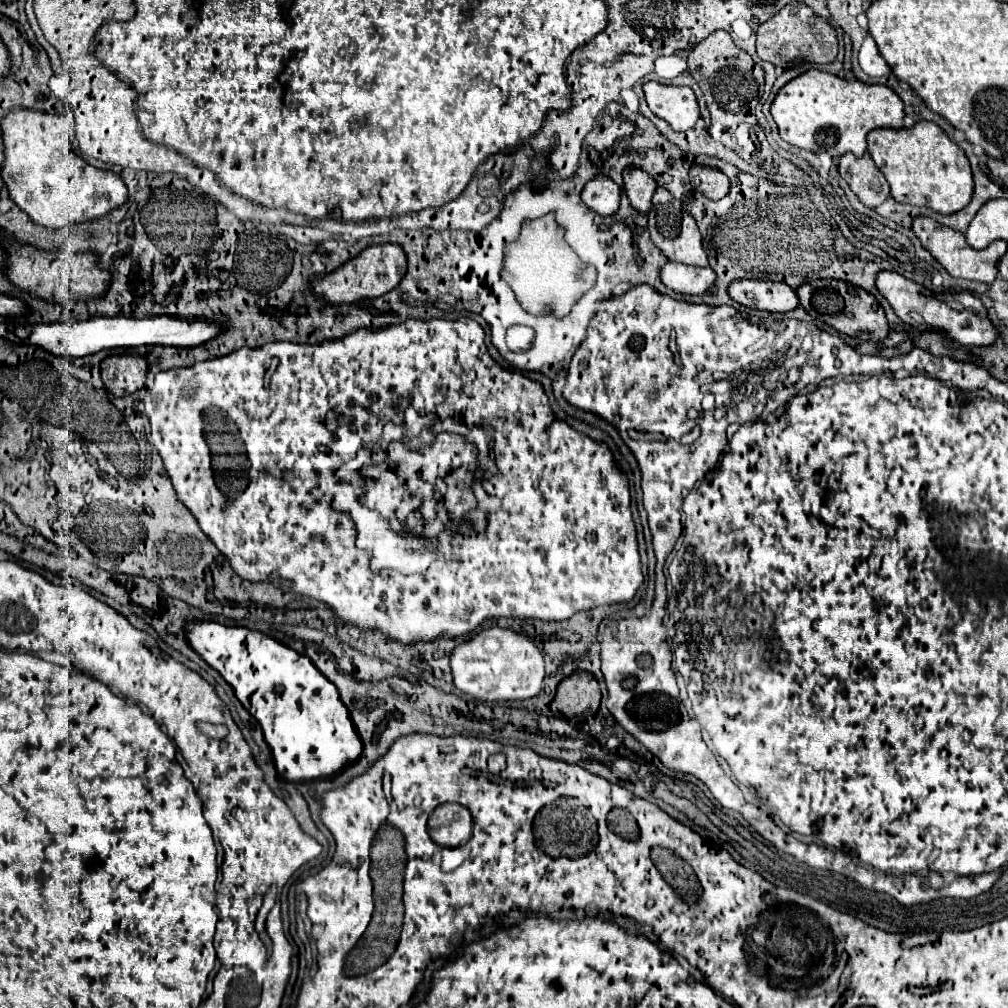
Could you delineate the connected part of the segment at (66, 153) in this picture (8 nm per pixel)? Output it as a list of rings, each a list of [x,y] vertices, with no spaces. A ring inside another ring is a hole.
[[[15,110],[9,112],[1,124],[3,142],[5,142],[5,164],[3,180],[9,190],[9,198],[39,226],[45,228],[65,228],[67,224],[83,224],[107,216],[109,212],[121,208],[127,202],[127,186],[115,172],[99,170],[87,164],[79,154],[73,152],[69,134],[65,130],[63,116],[43,114],[35,110]]]

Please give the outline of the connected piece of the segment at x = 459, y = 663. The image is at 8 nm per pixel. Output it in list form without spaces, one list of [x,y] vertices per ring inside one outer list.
[[[493,626],[479,632],[469,642],[457,646],[451,656],[455,686],[479,702],[515,702],[539,694],[543,686],[543,656],[523,634]]]

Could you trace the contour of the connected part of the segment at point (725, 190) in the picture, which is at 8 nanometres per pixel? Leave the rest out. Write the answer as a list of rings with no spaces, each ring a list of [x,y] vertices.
[[[693,166],[689,170],[689,178],[693,188],[711,200],[721,200],[729,194],[729,178],[717,168]]]

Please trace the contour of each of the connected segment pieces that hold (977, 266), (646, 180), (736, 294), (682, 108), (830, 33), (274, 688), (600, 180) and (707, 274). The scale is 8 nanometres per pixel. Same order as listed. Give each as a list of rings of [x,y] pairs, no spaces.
[[[917,218],[913,220],[913,232],[915,236],[921,240],[923,248],[927,248],[931,252],[931,256],[953,276],[953,278],[967,278],[967,280],[977,280],[977,282],[993,282],[997,278],[997,264],[1001,260],[1001,256],[1007,252],[1007,244],[1005,240],[997,240],[993,244],[989,244],[983,250],[973,250],[967,246],[965,236],[953,228],[945,228],[943,224],[937,224],[931,218]]]
[[[625,168],[623,184],[625,184],[625,194],[627,194],[629,202],[633,204],[633,208],[641,214],[647,214],[651,208],[653,192],[657,190],[655,180],[639,168]]]
[[[737,280],[729,286],[729,296],[747,308],[767,312],[793,312],[801,306],[793,288],[771,280]]]
[[[645,82],[643,92],[647,106],[663,118],[675,132],[691,130],[701,118],[695,92],[687,86],[669,86],[661,82]]]
[[[787,4],[757,30],[757,56],[781,68],[793,68],[801,64],[829,64],[835,60],[837,50],[837,32],[827,20],[817,16],[805,4]]]
[[[217,622],[187,624],[189,644],[203,660],[219,670],[233,686],[239,702],[257,718],[267,734],[277,776],[287,782],[333,778],[345,766],[357,762],[363,752],[361,736],[341,704],[337,688],[313,666],[313,662],[249,628],[227,628]]]
[[[599,174],[585,184],[581,198],[599,216],[613,216],[619,208],[621,188],[609,176]]]
[[[667,262],[661,270],[661,280],[667,288],[679,294],[701,296],[713,286],[713,268],[695,268],[685,264]]]

